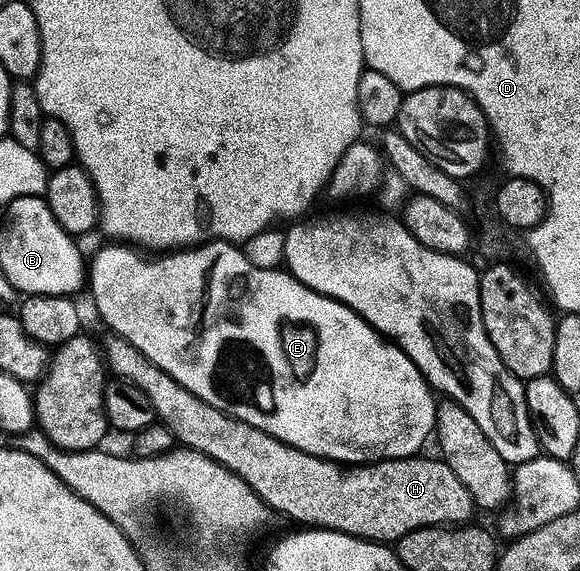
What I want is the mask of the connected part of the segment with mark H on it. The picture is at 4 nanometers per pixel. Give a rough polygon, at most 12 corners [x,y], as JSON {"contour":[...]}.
{"contour":[[108,335],[110,375],[184,449],[311,530],[390,545],[467,526],[442,459],[310,456],[209,406]]}

